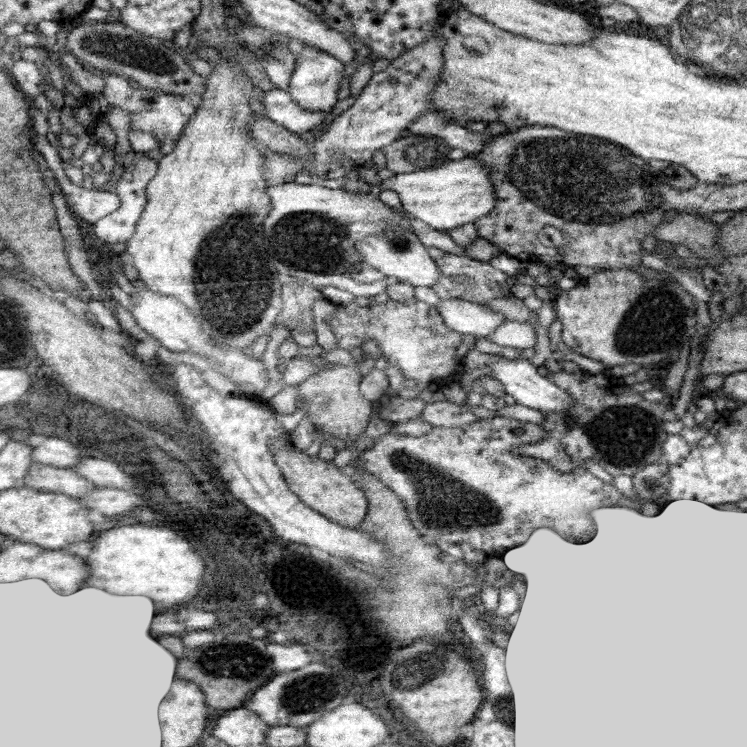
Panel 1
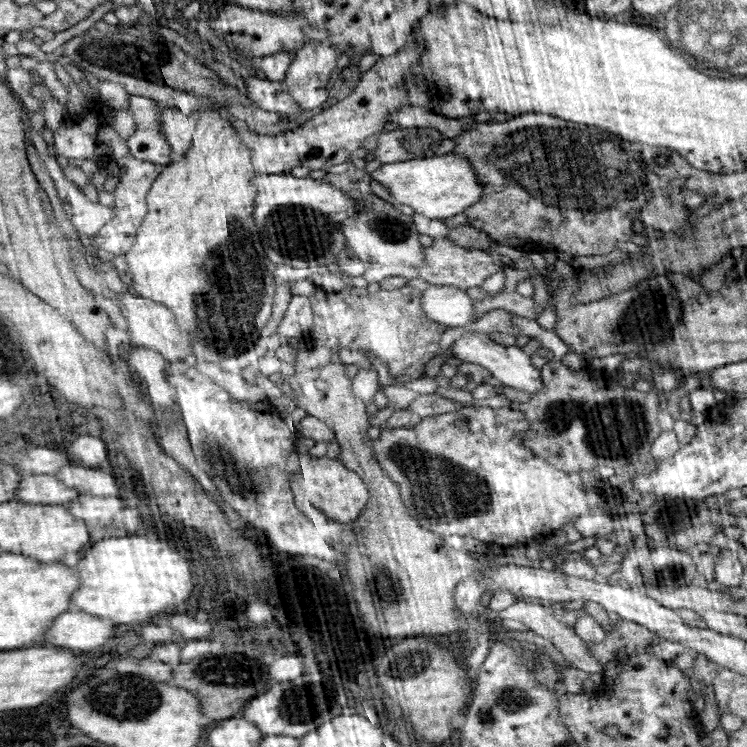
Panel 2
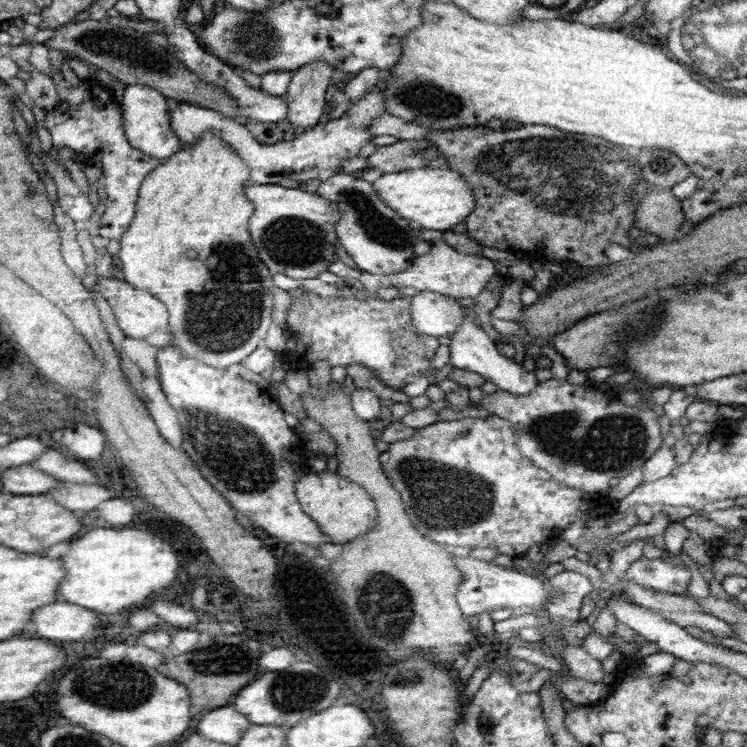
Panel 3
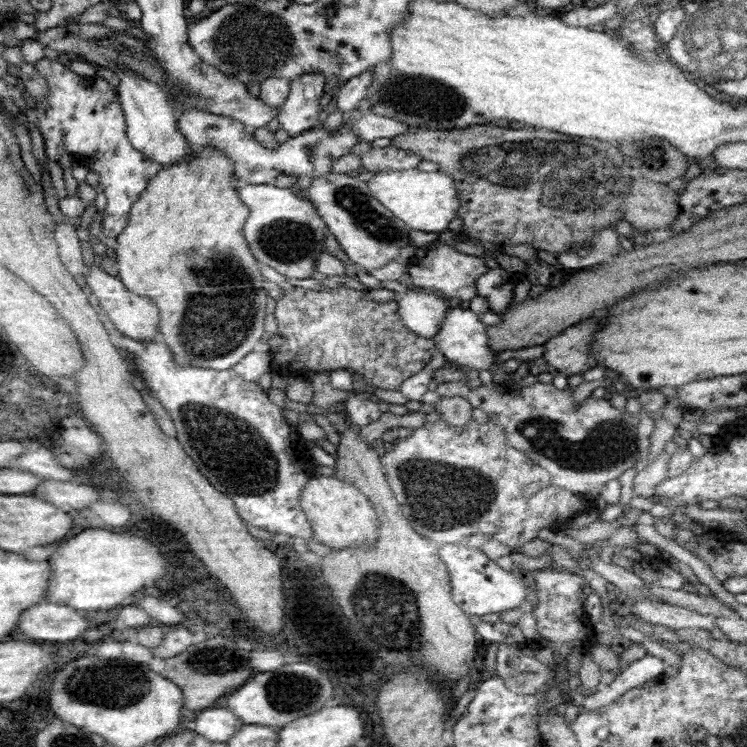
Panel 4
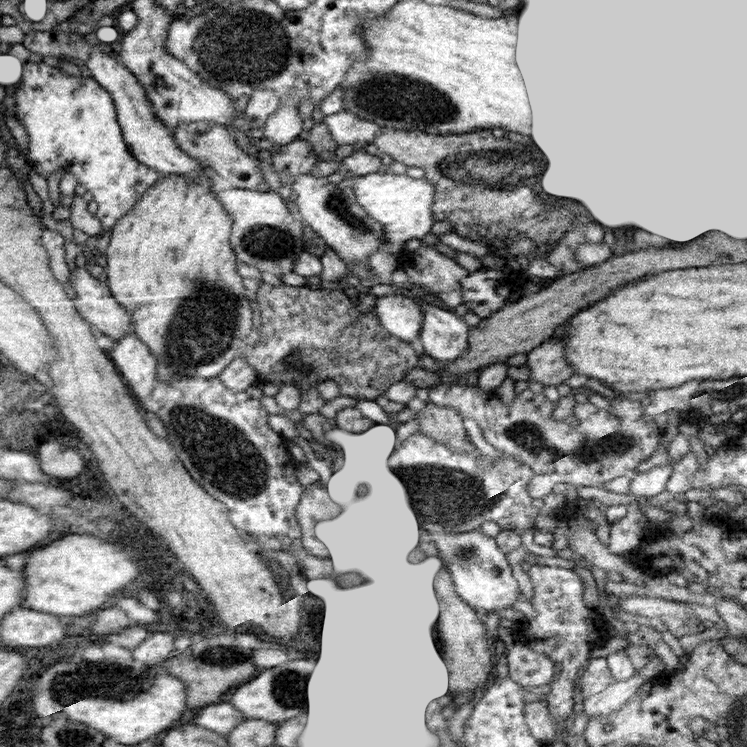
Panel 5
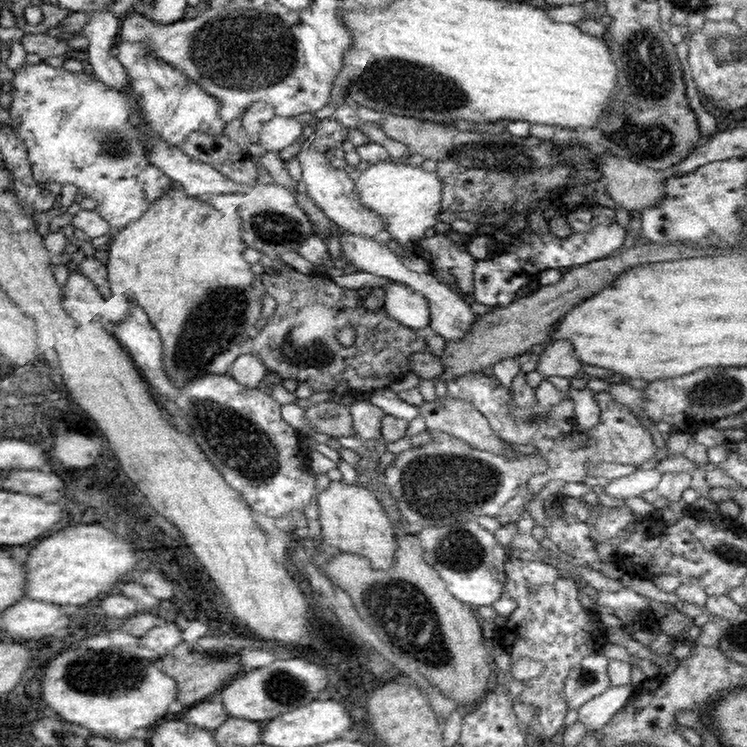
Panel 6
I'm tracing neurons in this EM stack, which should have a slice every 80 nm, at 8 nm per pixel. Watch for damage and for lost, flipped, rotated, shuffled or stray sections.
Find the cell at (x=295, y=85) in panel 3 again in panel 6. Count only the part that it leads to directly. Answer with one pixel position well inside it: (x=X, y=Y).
(x=281, y=132)

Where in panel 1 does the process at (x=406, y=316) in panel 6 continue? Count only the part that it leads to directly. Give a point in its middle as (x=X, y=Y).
(x=465, y=317)

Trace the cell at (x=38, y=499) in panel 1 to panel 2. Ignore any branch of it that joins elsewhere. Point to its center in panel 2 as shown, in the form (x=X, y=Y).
(x=47, y=533)

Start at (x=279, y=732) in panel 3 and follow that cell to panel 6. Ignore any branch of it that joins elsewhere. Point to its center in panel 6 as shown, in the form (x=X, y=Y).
(x=238, y=733)

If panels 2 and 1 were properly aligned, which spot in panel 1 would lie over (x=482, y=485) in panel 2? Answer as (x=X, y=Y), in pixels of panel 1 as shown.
(x=485, y=495)

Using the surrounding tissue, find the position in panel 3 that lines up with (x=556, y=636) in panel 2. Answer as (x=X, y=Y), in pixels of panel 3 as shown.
(x=559, y=646)

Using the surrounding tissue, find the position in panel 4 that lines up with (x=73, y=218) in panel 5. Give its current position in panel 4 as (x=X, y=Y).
(x=83, y=214)

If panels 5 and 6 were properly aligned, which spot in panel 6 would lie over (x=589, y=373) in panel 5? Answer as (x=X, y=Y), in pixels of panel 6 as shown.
(x=606, y=362)

